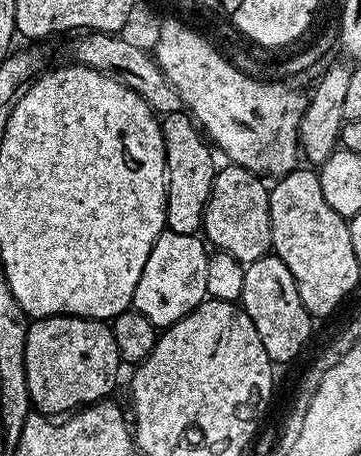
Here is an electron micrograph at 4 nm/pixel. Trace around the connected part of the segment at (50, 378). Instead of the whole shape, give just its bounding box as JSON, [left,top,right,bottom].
[27,316,123,418]

